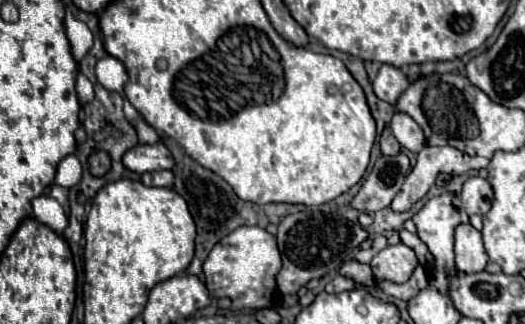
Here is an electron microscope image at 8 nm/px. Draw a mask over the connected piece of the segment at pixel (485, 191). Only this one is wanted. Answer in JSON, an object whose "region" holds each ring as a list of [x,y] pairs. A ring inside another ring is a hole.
{"region":[[[471,176],[463,184],[461,202],[463,202],[463,208],[467,210],[469,216],[487,214],[487,210],[491,210],[491,204],[493,204],[491,184],[487,180],[483,180],[481,176]]]}

